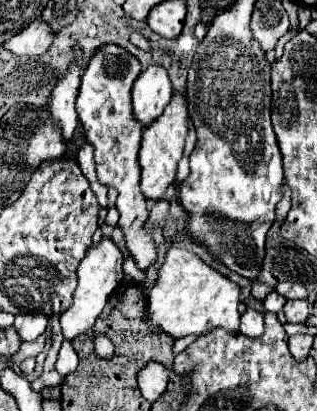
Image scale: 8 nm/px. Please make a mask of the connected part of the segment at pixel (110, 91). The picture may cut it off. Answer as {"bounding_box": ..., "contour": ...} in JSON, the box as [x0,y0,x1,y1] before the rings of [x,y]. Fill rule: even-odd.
{"bounding_box":[75,43,157,271],"contour":[[[105,43],[103,47],[99,47],[99,51],[95,51],[95,55],[91,57],[81,77],[75,109],[83,125],[85,141],[91,143],[95,149],[95,169],[97,169],[99,181],[119,191],[119,197],[115,203],[115,207],[121,213],[119,227],[125,231],[127,249],[131,257],[137,261],[139,269],[145,271],[151,263],[155,263],[157,253],[155,253],[151,235],[145,233],[143,229],[149,217],[147,199],[139,187],[141,167],[137,159],[143,125],[135,119],[131,111],[131,87],[139,73],[141,73],[141,61],[135,59],[135,55],[131,55],[129,51],[123,51],[123,47],[115,43]]]}

